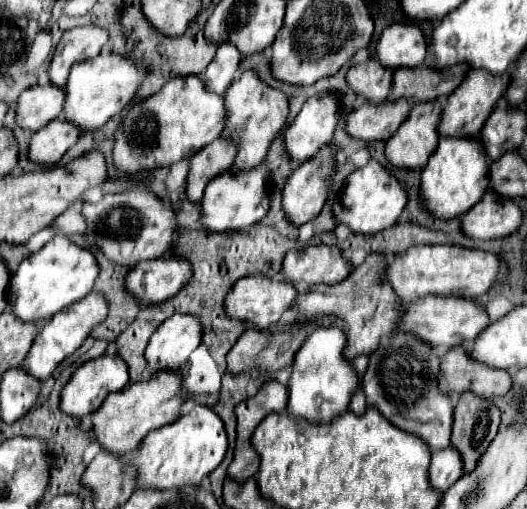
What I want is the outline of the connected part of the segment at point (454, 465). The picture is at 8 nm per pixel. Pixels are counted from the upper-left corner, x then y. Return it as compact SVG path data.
M449 445L445 451L433 451L429 481L435 489L447 491L461 475L461 455L457 455L457 449Z

